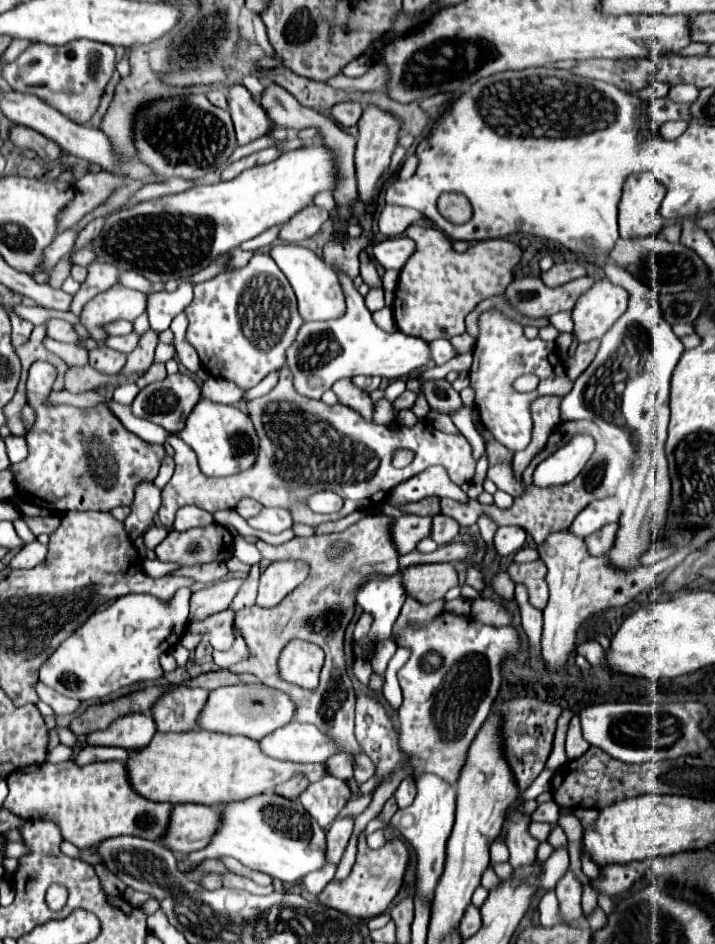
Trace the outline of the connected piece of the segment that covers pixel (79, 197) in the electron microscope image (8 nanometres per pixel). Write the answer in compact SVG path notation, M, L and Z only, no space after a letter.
M102 171L102 173L86 173L74 185L74 199L60 211L58 215L58 233L72 229L86 213L106 201L106 197L120 185L120 179Z

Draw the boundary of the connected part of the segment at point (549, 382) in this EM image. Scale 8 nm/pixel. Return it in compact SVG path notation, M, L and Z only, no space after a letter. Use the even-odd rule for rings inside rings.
M488 311L480 317L480 337L474 349L470 387L474 389L474 405L480 413L482 425L510 451L522 451L528 447L532 433L530 401L540 395L564 397L570 393L572 381L566 377L564 365L558 363L554 341L526 339L522 325L506 319L498 311ZM524 373L540 377L540 385L530 393L518 393L512 389L512 381Z

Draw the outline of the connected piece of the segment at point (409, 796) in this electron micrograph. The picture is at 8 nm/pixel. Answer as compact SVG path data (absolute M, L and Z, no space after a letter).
M406 777L406 779L400 783L400 787L396 789L396 801L398 801L398 807L404 809L404 807L412 805L414 797L416 797L416 785L414 785L414 779L412 779L412 777Z

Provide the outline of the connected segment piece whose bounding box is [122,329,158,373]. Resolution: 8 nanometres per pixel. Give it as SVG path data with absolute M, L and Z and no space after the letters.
M148 329L146 333L142 333L136 349L128 355L128 363L122 371L124 373L130 373L130 371L142 371L144 373L152 365L156 345L158 345L158 331Z

